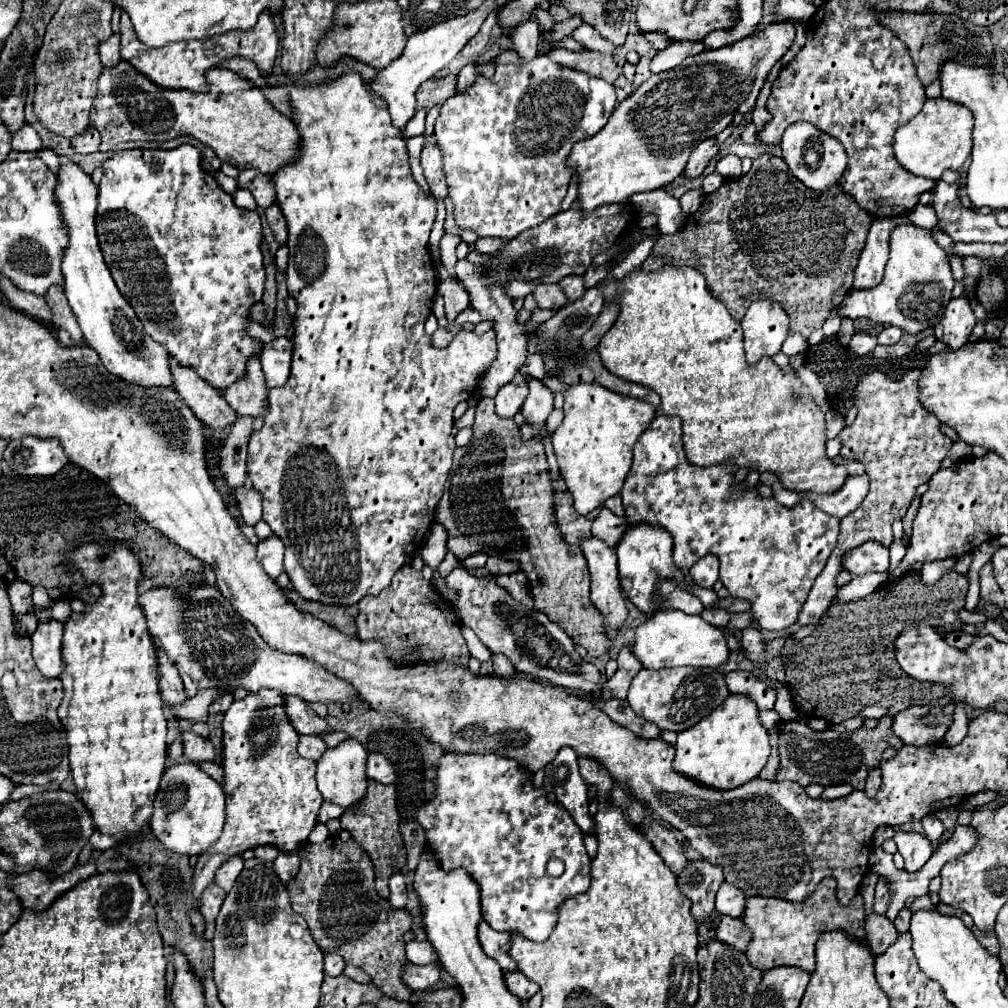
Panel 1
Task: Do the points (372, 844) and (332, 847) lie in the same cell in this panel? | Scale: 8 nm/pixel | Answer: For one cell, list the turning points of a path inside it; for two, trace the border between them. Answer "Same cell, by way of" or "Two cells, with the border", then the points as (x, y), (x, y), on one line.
Two cells, with the border (352, 837), (372, 860), (376, 878), (376, 891), (384, 899), (388, 899)

